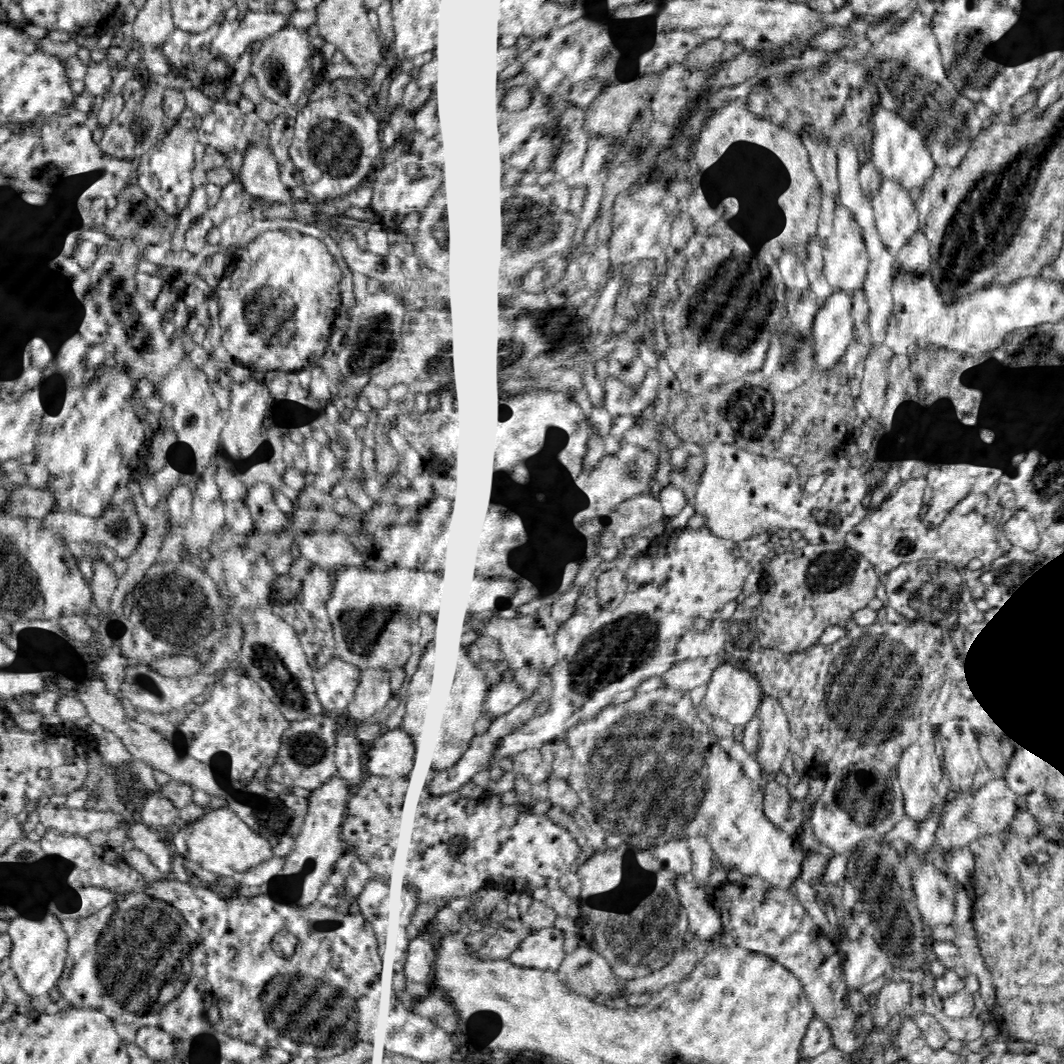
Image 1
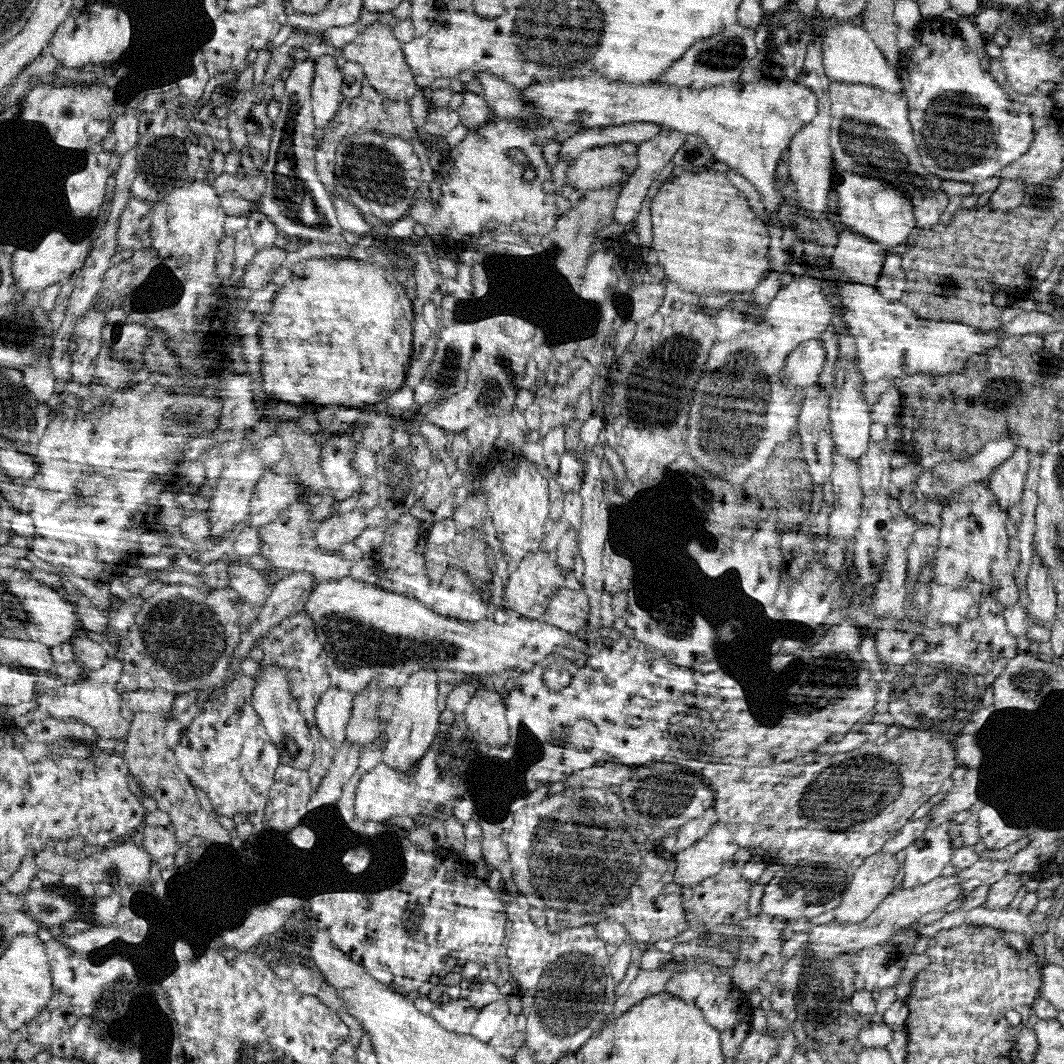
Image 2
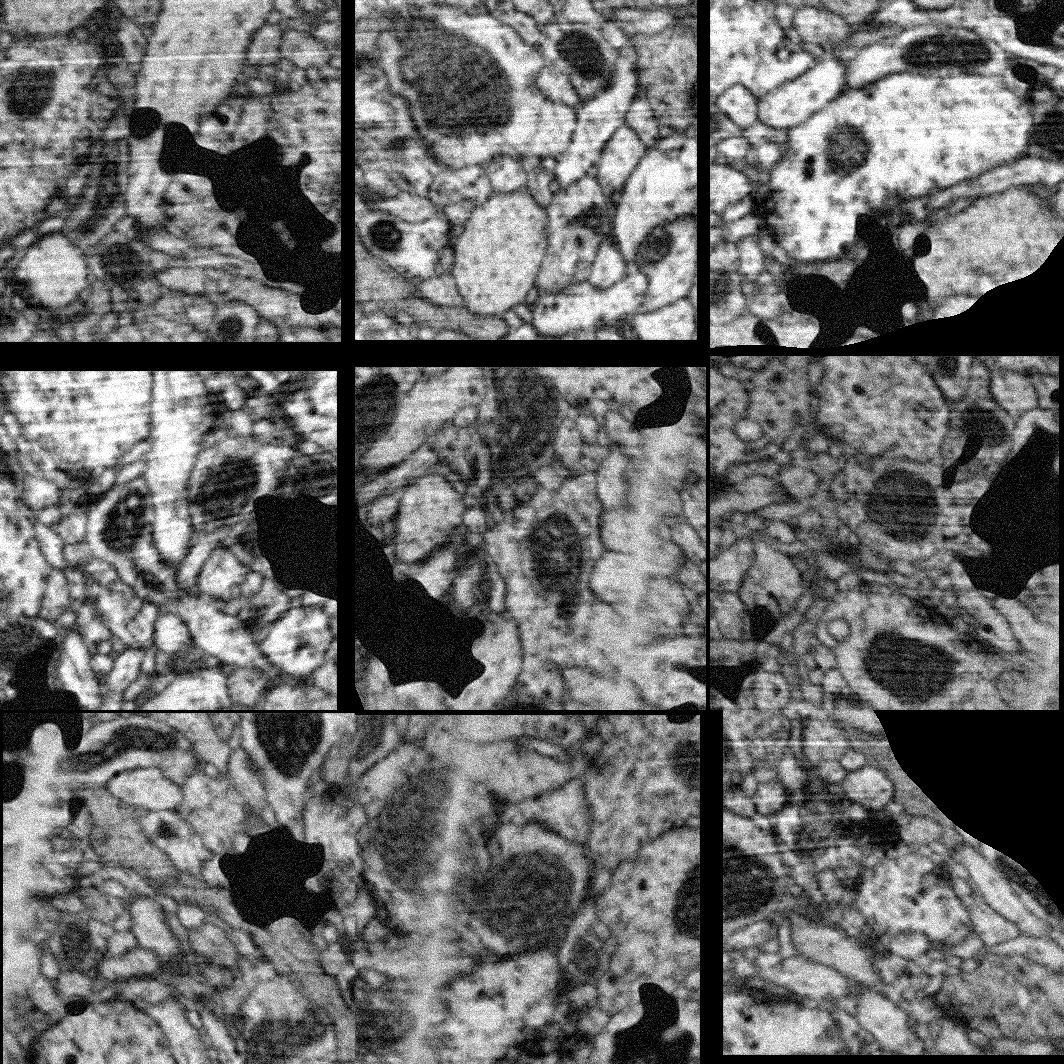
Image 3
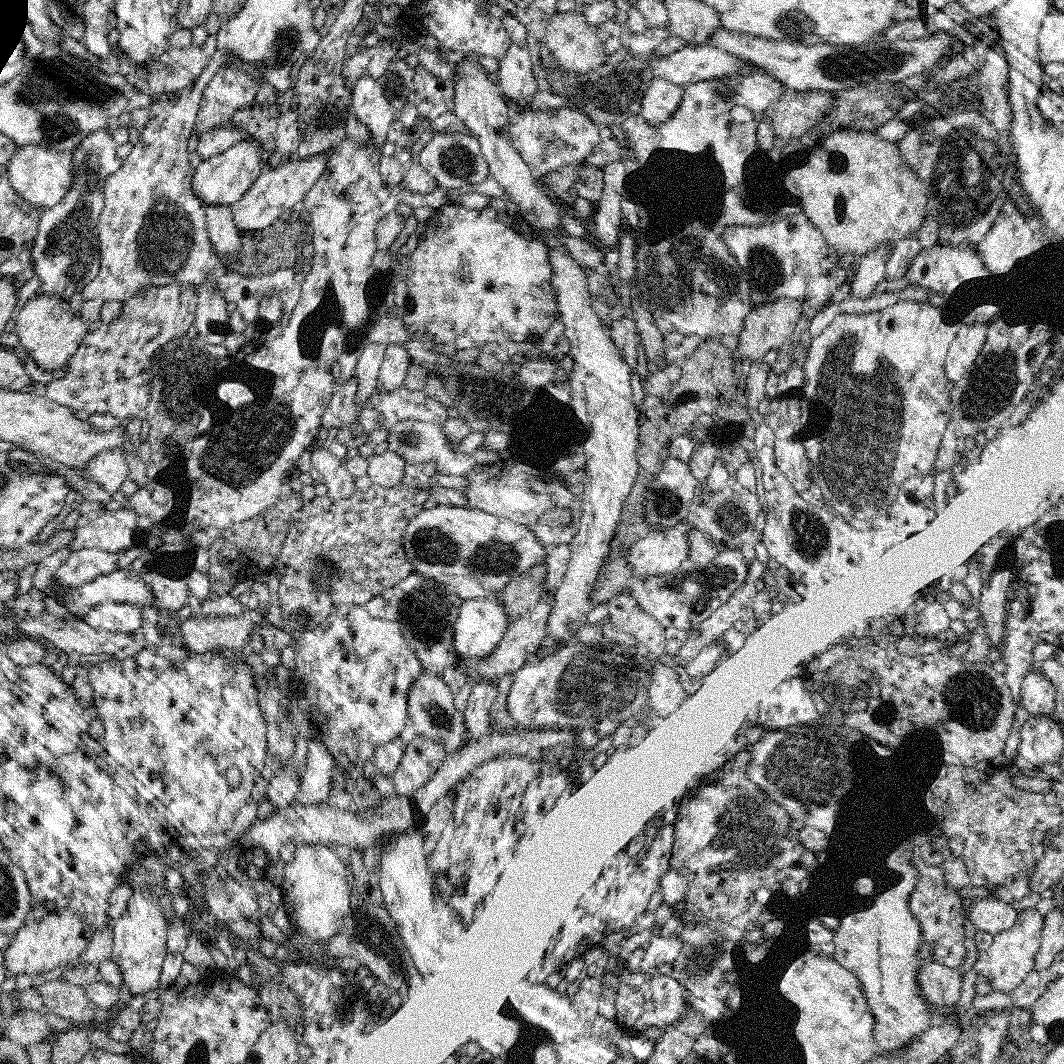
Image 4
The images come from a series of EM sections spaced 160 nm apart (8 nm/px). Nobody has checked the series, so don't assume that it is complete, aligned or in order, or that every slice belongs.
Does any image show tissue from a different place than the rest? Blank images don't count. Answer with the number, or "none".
none

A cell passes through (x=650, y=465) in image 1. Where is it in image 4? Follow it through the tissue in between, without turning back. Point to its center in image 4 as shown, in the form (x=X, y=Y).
(x=662, y=553)

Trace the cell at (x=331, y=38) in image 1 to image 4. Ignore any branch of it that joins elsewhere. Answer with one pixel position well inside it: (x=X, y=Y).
(x=577, y=46)

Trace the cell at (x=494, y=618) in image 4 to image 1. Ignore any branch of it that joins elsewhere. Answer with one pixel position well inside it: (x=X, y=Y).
(x=336, y=683)

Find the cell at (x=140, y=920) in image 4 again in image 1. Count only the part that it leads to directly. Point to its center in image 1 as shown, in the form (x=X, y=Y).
(x=40, y=940)

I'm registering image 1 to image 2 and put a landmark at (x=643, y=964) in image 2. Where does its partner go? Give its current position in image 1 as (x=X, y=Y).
(x=721, y=901)

